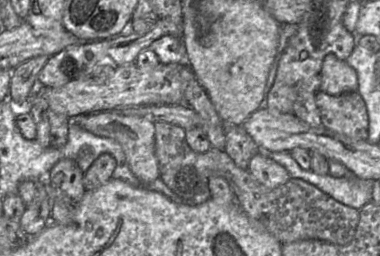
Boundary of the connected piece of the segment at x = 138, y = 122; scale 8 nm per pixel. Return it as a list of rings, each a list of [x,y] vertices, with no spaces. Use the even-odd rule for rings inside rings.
[[[110,110],[71,117],[69,124],[72,120],[94,135],[117,141],[122,147],[130,170],[142,183],[150,183],[160,177],[155,151],[155,125],[148,118],[124,116]]]

